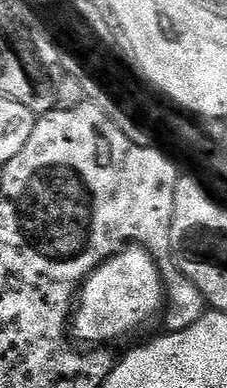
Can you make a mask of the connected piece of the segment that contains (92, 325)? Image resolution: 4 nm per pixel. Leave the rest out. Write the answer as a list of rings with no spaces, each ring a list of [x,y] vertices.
[[[128,245],[83,282],[71,312],[69,331],[83,345],[115,345],[111,343],[137,334],[164,306],[163,278],[157,260],[143,247]]]

